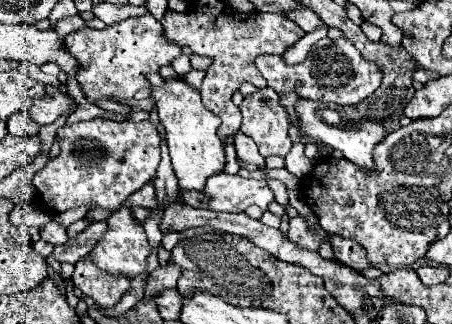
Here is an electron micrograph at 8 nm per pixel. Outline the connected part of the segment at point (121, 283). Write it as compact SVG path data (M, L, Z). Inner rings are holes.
M90 256L76 262L72 282L84 292L84 296L92 298L102 308L112 308L118 304L122 294L130 288L130 280L126 280L126 276L110 276L108 272L102 272Z

